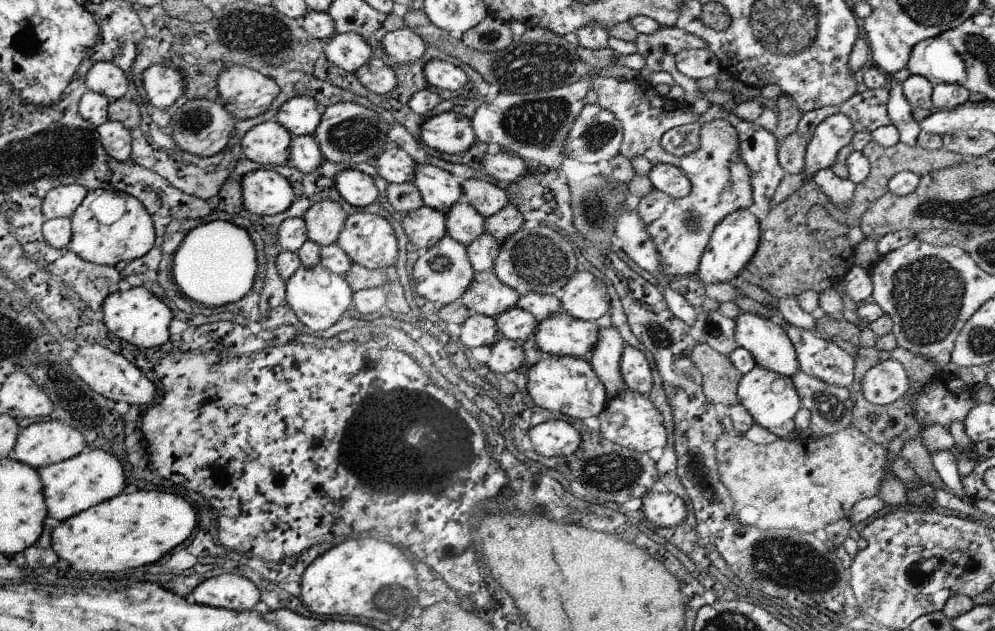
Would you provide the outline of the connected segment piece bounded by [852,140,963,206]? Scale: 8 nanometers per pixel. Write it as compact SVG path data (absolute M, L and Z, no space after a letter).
M872 140L865 145L862 152L871 164L871 171L866 180L856 185L852 206L870 206L872 202L879 199L887 191L889 180L899 172L910 171L921 177L929 172L954 166L960 160L963 160L959 153L953 153L944 148L929 151L917 144L914 147L908 146L900 140L891 147L880 146Z

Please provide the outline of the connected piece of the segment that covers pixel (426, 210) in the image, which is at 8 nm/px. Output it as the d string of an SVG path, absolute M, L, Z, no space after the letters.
M422 205L402 216L400 222L402 228L420 251L434 246L442 236L447 234L445 214L429 206Z

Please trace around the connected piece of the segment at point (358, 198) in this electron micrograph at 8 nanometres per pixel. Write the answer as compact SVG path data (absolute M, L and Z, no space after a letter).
M348 167L336 174L334 186L350 206L366 208L378 196L378 189L369 175Z

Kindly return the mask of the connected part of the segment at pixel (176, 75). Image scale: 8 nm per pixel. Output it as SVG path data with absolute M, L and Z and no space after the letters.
M155 64L142 72L145 99L156 108L174 108L186 93L186 80L178 70Z

